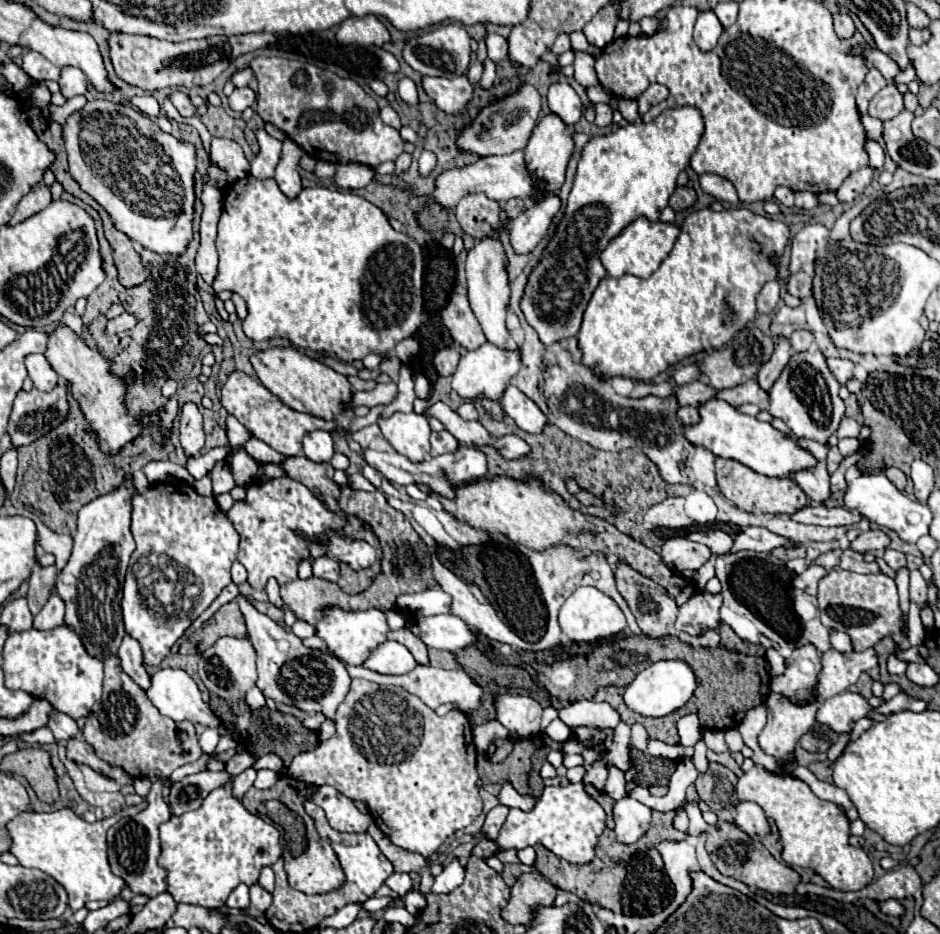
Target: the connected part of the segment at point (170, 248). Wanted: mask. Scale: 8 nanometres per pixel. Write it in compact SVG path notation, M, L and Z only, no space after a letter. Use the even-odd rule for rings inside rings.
M100 99L88 101L80 111L72 113L64 123L64 145L68 153L70 173L80 183L80 187L94 197L112 217L114 227L126 233L132 241L138 241L142 247L152 249L164 255L180 255L188 241L192 239L192 213L194 213L194 145L182 143L172 135L164 133L152 119L142 113L136 113L128 107L128 113L122 113L118 103Z

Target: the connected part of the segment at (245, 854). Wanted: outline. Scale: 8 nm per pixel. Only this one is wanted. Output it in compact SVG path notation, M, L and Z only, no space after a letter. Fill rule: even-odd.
M230 783L224 789L214 789L200 809L160 825L160 865L168 871L168 891L176 903L194 903L204 907L220 907L226 903L230 889L238 883L252 885L258 881L260 869L280 859L280 833L274 825L248 813L230 793Z

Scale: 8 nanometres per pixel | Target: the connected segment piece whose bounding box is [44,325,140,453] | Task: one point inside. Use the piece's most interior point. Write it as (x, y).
(100, 394)

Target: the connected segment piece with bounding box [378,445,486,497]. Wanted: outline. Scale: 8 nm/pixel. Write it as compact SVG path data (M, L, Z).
M460 445L454 453L440 455L440 457L430 459L430 461L422 461L422 463L412 463L410 459L406 459L398 453L398 457L390 457L390 461L386 461L386 465L378 465L378 471L394 485L426 483L436 493L452 497L456 485L462 485L466 481L476 481L476 479L482 479L486 475L486 455L482 453L482 449L472 447L472 445Z

